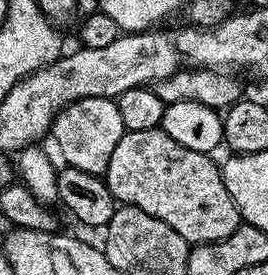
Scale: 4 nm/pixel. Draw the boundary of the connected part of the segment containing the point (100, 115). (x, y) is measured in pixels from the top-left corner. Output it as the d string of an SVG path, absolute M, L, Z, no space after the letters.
M82 97L76 101L70 101L51 124L50 140L55 140L59 153L64 157L66 164L77 171L89 171L89 175L103 177L109 167L109 159L117 143L121 143L125 130L121 123L121 111L117 111L117 100L110 97Z

